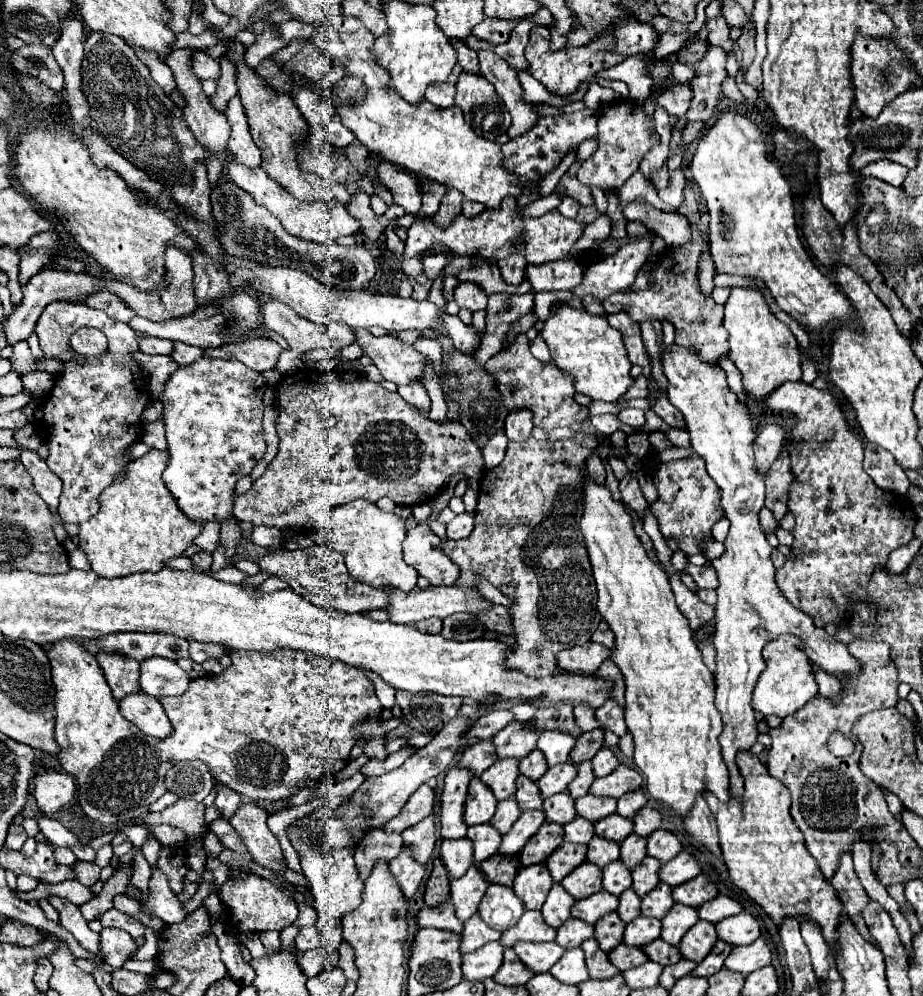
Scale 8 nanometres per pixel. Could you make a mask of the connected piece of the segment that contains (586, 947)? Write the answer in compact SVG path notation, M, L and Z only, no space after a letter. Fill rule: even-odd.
M594 938L586 940L580 948L584 952L588 974L590 974L592 980L608 980L608 978L618 974L618 970L612 964L608 964L608 956L604 952L600 952L600 948L598 948Z

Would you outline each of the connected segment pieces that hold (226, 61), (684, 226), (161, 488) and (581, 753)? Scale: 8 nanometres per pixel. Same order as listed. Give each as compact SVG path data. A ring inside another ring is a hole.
M222 56L220 64L222 64L222 76L218 80L218 92L216 92L216 96L210 98L210 102L216 110L224 112L228 100L238 94L238 86L236 86L236 66L234 66L234 62L228 56Z
M632 200L624 208L624 216L628 220L640 220L640 222L644 222L648 230L656 230L656 234L660 234L670 248L688 242L690 222L682 214L666 214L666 212L656 210L650 204Z
M152 448L144 458L128 464L128 474L118 478L100 494L100 512L80 524L80 550L88 556L90 568L98 576L128 576L140 570L158 572L170 558L184 556L194 538L202 532L202 524L188 524L168 488L162 482L162 472L168 462L168 452Z
M590 730L590 732L584 732L572 752L570 752L570 762L572 764L580 764L580 762L586 762L586 760L592 760L596 756L596 752L602 748L602 742L604 742L604 732L602 730Z

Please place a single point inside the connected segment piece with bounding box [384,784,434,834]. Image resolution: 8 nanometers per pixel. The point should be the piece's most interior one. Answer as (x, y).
(420, 804)

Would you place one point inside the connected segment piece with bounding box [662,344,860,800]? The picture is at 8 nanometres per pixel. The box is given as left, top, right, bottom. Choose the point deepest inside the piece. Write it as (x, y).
(751, 611)

